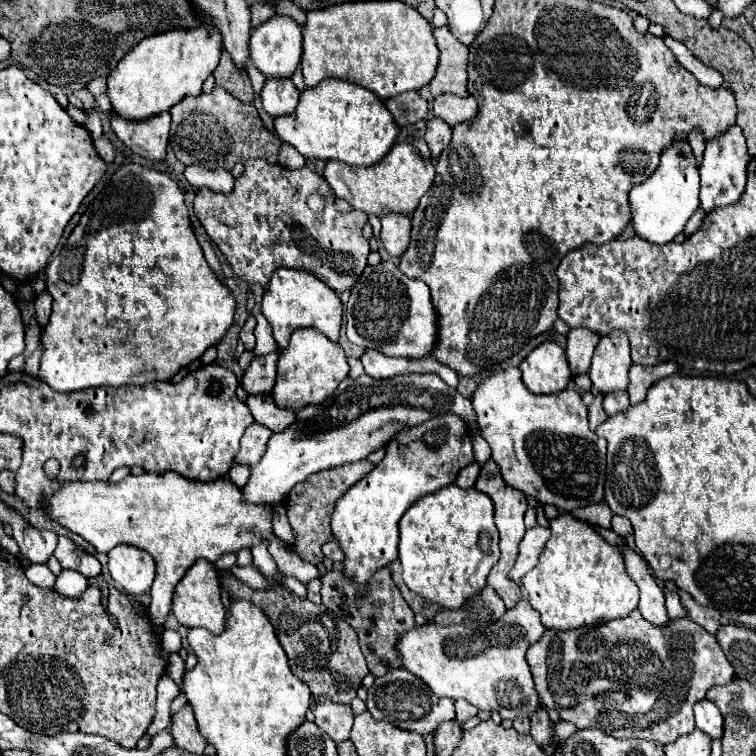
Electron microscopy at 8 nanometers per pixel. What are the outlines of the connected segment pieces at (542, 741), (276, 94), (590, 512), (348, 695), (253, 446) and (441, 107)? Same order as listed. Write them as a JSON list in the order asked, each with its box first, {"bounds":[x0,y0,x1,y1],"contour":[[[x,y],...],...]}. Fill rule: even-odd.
[{"bounds":[530,707,554,747],"contour":[[[538,707],[530,715],[530,735],[534,737],[534,741],[540,747],[546,747],[546,745],[554,743],[554,739],[552,739],[552,721],[548,719],[548,711],[544,707]]]},{"bounds":[260,79,300,117],"contour":[[[266,79],[260,91],[262,105],[272,117],[292,111],[292,107],[296,107],[298,103],[298,97],[300,93],[290,79]]]},{"bounds":[571,501,613,529],"contour":[[[604,501],[600,503],[590,503],[590,505],[583,508],[576,508],[571,513],[575,517],[583,519],[590,524],[595,524],[606,529],[611,528],[613,513]]]},{"bounds":[222,573,370,703],"contour":[[[230,573],[222,575],[222,585],[228,589],[230,599],[248,599],[268,615],[270,623],[276,629],[278,641],[282,643],[288,655],[292,673],[310,687],[312,697],[328,695],[332,701],[338,703],[350,703],[356,697],[362,679],[370,671],[366,669],[366,661],[360,651],[356,631],[344,619],[332,615],[332,611],[328,611],[324,605],[300,599],[284,587],[270,587],[264,591],[252,589],[246,583],[236,581]]]},{"bounds":[234,423,272,465],"contour":[[[252,423],[244,431],[244,437],[240,441],[240,451],[236,453],[234,465],[252,465],[252,463],[256,463],[256,459],[260,459],[260,455],[264,453],[264,447],[266,447],[270,435],[272,435],[272,431],[268,431],[268,427],[260,425],[260,423]]]},{"bounds":[432,95,478,127],"contour":[[[440,95],[432,101],[434,117],[446,121],[450,127],[454,127],[456,123],[472,121],[476,117],[476,111],[478,111],[478,103],[472,95],[464,99],[456,95]]]}]

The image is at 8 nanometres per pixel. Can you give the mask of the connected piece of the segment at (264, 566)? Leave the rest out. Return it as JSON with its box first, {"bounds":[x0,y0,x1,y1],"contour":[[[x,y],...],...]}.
{"bounds":[252,541,278,577],"contour":[[[266,541],[258,543],[256,549],[252,549],[252,555],[254,555],[254,563],[252,563],[254,567],[258,567],[266,577],[274,577],[276,575],[278,567],[276,567],[272,555],[268,553],[268,543]]]}

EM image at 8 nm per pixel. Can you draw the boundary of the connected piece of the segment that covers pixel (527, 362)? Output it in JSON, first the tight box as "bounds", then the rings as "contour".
{"bounds":[520,341,572,393],"contour":[[[544,341],[520,363],[522,381],[532,393],[564,391],[572,379],[564,349],[554,341]]]}

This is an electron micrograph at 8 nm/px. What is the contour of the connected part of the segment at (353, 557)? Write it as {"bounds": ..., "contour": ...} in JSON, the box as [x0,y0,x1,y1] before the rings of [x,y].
{"bounds":[332,413,474,583],"contour":[[[454,413],[438,415],[416,427],[404,427],[392,437],[384,459],[344,493],[332,513],[332,535],[346,553],[344,573],[358,583],[366,583],[372,571],[398,559],[398,521],[404,511],[420,497],[452,485],[458,471],[474,463],[468,429]]]}

